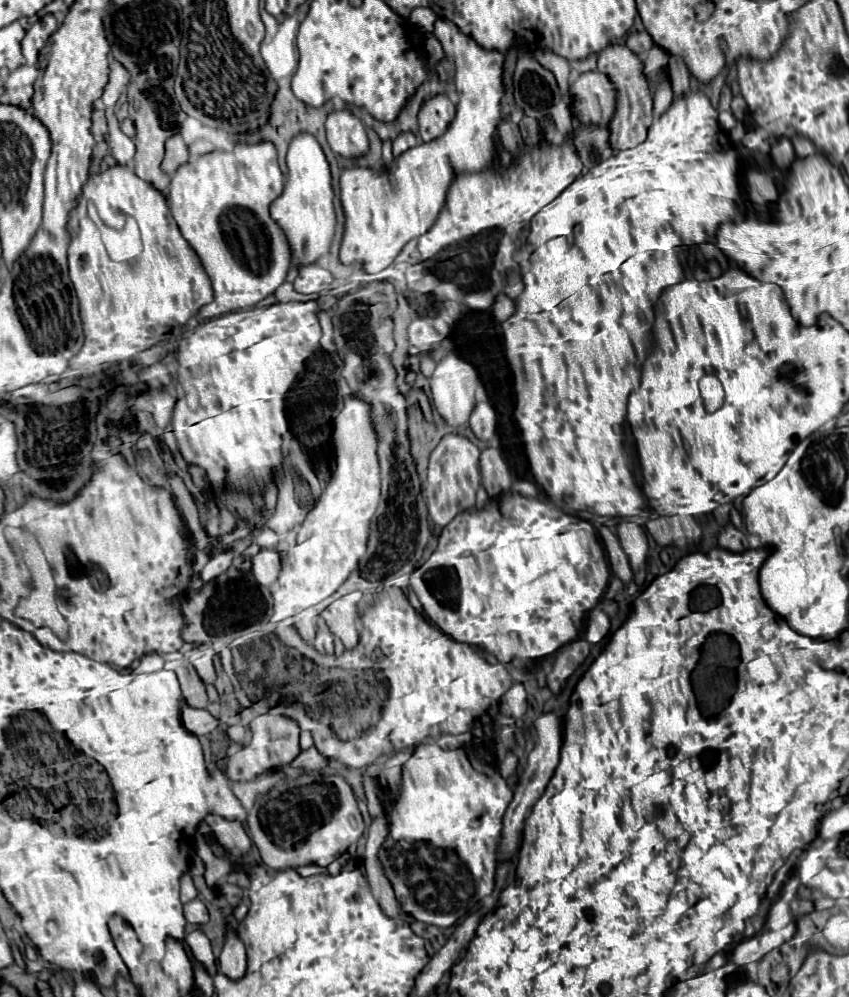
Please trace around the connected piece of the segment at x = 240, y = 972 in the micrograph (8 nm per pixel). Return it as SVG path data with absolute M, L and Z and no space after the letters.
M227 932L223 952L219 956L219 966L221 972L231 978L231 980L241 980L247 970L247 956L245 956L245 946L243 942L235 936L235 932Z

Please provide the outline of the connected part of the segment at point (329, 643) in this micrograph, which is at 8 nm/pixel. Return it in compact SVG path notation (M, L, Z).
M325 628L319 630L319 636L315 640L315 648L319 652L333 652L333 636L329 634L329 630L325 630Z

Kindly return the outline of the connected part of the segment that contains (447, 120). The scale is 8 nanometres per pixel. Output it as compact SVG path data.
M439 94L423 104L419 110L419 138L431 142L439 138L455 118L455 106L445 94Z

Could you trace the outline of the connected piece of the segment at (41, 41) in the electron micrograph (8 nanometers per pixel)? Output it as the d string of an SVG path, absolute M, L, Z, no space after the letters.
M47 14L43 18L39 18L25 34L21 46L23 46L23 56L25 56L25 64L27 66L37 66L39 62L39 52L41 48L47 44L47 40L51 38L51 34L59 28L59 20L53 14Z

